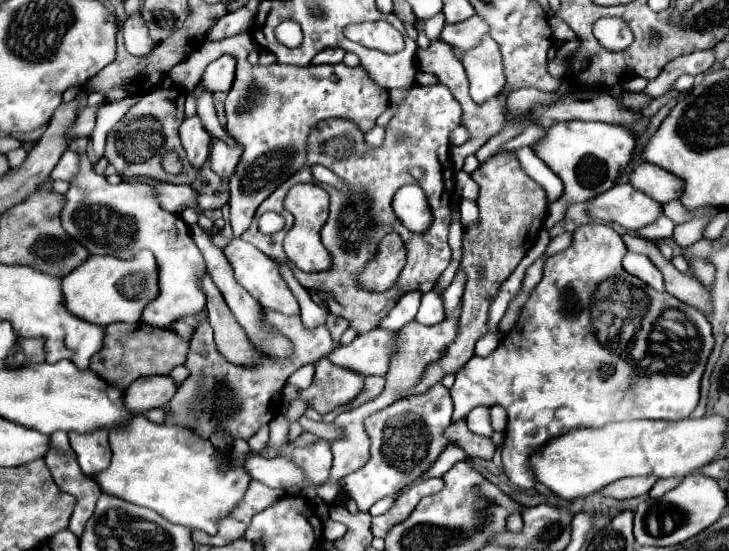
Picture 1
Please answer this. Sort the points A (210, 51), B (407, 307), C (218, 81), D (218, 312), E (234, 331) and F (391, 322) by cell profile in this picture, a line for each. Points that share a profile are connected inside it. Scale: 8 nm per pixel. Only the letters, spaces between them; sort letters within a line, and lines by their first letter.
A
B F
C
D E

